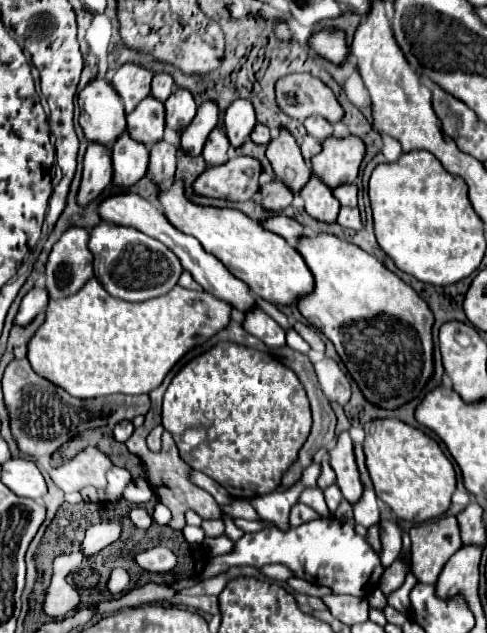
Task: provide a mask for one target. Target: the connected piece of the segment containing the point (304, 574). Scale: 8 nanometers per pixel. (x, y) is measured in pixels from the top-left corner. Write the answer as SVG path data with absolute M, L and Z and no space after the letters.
M327 517L327 519L315 519L309 523L303 523L289 531L269 527L269 529L261 529L257 533L245 533L235 543L235 551L213 557L213 561L205 569L203 577L207 579L213 575L219 575L233 565L263 567L269 563L283 563L295 573L295 577L301 577L313 585L331 587L335 595L347 593L347 595L357 595L357 597L369 595L377 587L377 583L385 571L379 561L379 553L375 553L371 549L371 545L355 533L353 521Z

